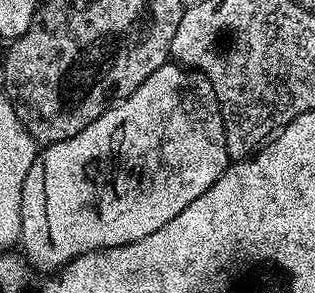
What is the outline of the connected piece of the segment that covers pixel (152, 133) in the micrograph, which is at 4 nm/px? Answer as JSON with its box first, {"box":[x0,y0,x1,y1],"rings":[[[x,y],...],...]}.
{"box":[19,63,228,275],"rings":[[[168,63],[157,67],[157,71],[153,71],[153,75],[149,75],[149,79],[145,79],[145,83],[141,83],[141,87],[137,87],[137,91],[133,91],[133,95],[112,104],[110,109],[103,112],[93,123],[89,123],[89,127],[85,127],[85,131],[64,141],[46,146],[41,155],[36,156],[34,163],[29,167],[29,175],[25,175],[25,183],[21,191],[19,241],[22,252],[38,272],[40,269],[41,272],[47,273],[46,275],[51,275],[73,259],[91,253],[95,249],[112,249],[128,245],[137,239],[145,239],[145,235],[153,235],[153,231],[161,231],[161,227],[165,227],[165,223],[169,223],[169,219],[181,215],[181,211],[185,211],[185,207],[189,207],[189,203],[193,203],[195,199],[205,195],[205,191],[209,191],[209,187],[213,187],[213,183],[217,179],[221,179],[228,164],[223,113],[219,110],[219,100],[213,91],[213,83],[209,83],[205,74],[178,63]]]}

